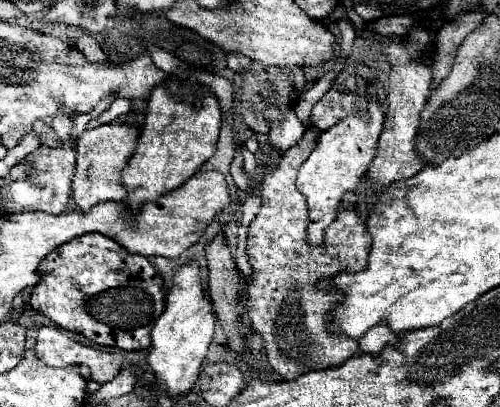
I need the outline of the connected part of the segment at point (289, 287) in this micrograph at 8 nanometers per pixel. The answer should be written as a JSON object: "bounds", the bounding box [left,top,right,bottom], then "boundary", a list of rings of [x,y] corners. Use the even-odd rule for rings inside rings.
{"bounds":[245,130,369,380],"boundary":[[[307,130],[303,138],[289,148],[281,158],[275,162],[269,162],[265,166],[265,178],[261,182],[261,212],[255,216],[255,220],[249,224],[249,238],[247,238],[247,258],[251,264],[251,276],[245,284],[245,306],[247,314],[251,318],[251,326],[263,336],[267,360],[271,366],[285,378],[293,380],[309,370],[323,370],[337,364],[343,364],[349,356],[357,354],[359,344],[353,338],[347,336],[331,336],[329,334],[329,308],[341,298],[339,292],[325,292],[317,290],[317,282],[321,278],[331,278],[343,270],[359,272],[367,264],[369,256],[369,234],[365,232],[365,218],[357,216],[355,202],[357,196],[353,192],[347,192],[343,197],[343,206],[337,213],[335,221],[326,229],[324,244],[321,246],[307,246],[307,202],[301,198],[301,192],[295,188],[295,176],[301,166],[301,162],[311,154],[315,148],[315,134]]]}

